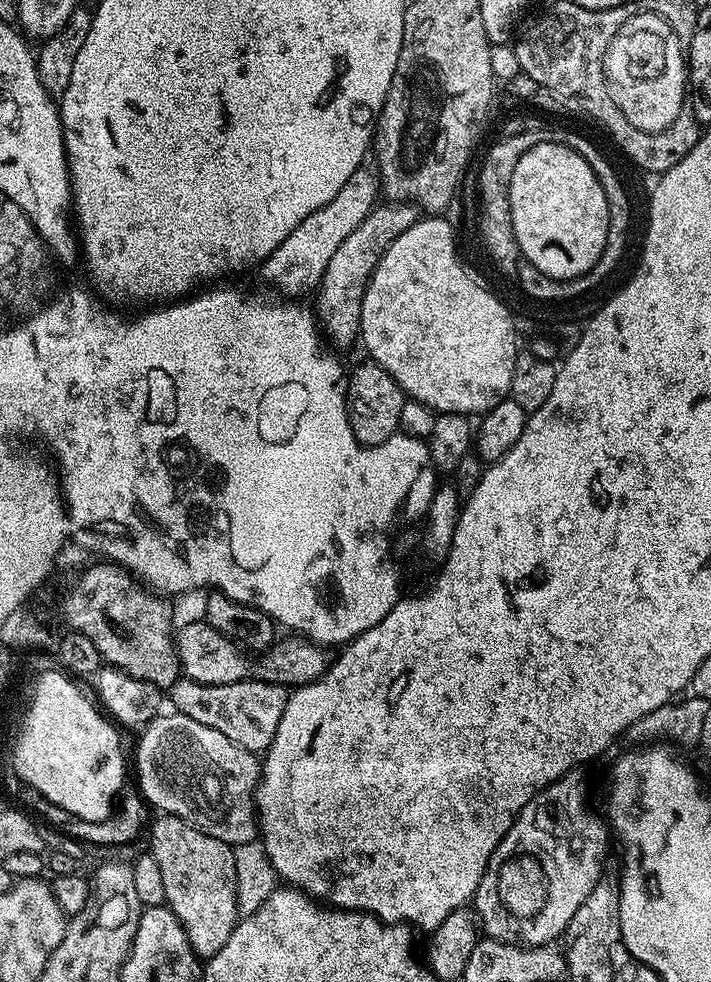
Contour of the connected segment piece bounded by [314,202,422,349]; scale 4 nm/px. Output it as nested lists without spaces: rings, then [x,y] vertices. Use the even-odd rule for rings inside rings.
[[[377,203],[368,211],[366,218],[362,218],[362,222],[354,226],[354,231],[343,240],[342,246],[334,250],[334,258],[330,258],[330,266],[326,266],[326,274],[320,279],[320,297],[317,298],[316,304],[314,303],[314,308],[318,313],[318,323],[323,335],[329,341],[332,339],[331,343],[337,349],[348,348],[352,343],[357,343],[360,335],[362,298],[366,294],[366,286],[370,282],[373,270],[389,246],[402,234],[406,234],[406,230],[410,230],[410,226],[414,226],[421,216],[421,209],[415,204]]]

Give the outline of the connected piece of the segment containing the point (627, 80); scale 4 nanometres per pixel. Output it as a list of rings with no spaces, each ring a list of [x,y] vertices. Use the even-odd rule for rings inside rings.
[[[650,12],[631,13],[630,17],[614,38],[608,43],[604,52],[604,76],[611,94],[611,100],[619,108],[629,122],[630,127],[640,129],[643,132],[664,132],[670,124],[676,120],[683,102],[688,94],[688,82],[682,78],[680,68],[680,82],[676,82],[676,74],[666,74],[663,70],[656,75],[656,80],[639,80],[637,74],[647,72],[647,56],[664,56],[664,46],[660,44],[658,36],[652,32],[666,32],[664,26],[660,26],[663,17],[659,13]],[[640,63],[645,63],[640,66]]]

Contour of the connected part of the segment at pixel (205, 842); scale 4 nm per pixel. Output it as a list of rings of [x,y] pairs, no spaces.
[[[160,814],[157,817],[150,824],[150,851],[154,858],[158,858],[158,867],[162,870],[162,883],[166,886],[164,904],[172,909],[182,930],[186,930],[186,938],[197,956],[207,962],[226,946],[240,916],[236,905],[233,845],[210,838],[210,834],[177,816]]]

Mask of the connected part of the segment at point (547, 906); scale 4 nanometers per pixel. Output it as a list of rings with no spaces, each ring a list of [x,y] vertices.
[[[573,770],[558,778],[533,798],[523,808],[510,830],[498,842],[482,882],[478,882],[474,897],[474,916],[484,923],[483,935],[489,940],[501,940],[504,944],[539,946],[552,944],[563,937],[570,918],[578,906],[586,902],[586,894],[594,890],[601,872],[605,871],[604,855],[608,852],[610,832],[605,821],[600,820],[588,809],[588,784],[583,771]]]

